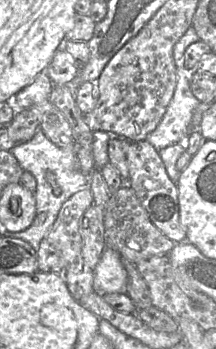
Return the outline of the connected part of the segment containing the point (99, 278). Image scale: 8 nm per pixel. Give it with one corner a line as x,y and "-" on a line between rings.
108,246
105,247
95,268
93,288
104,296
109,293
126,293
127,272
121,255

